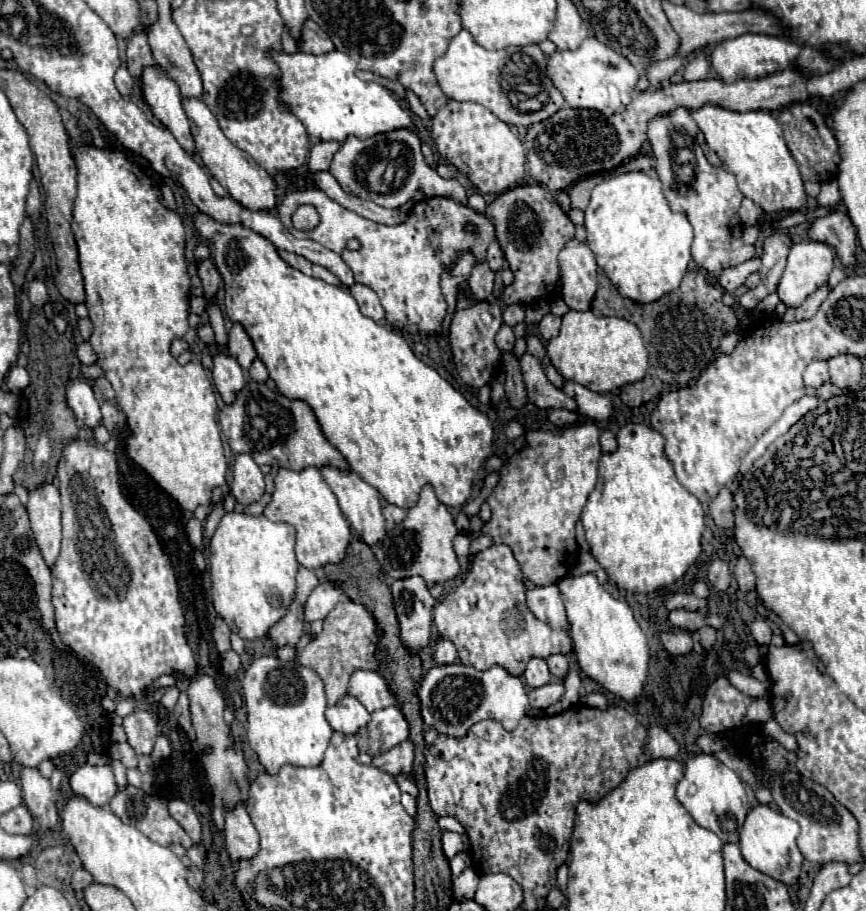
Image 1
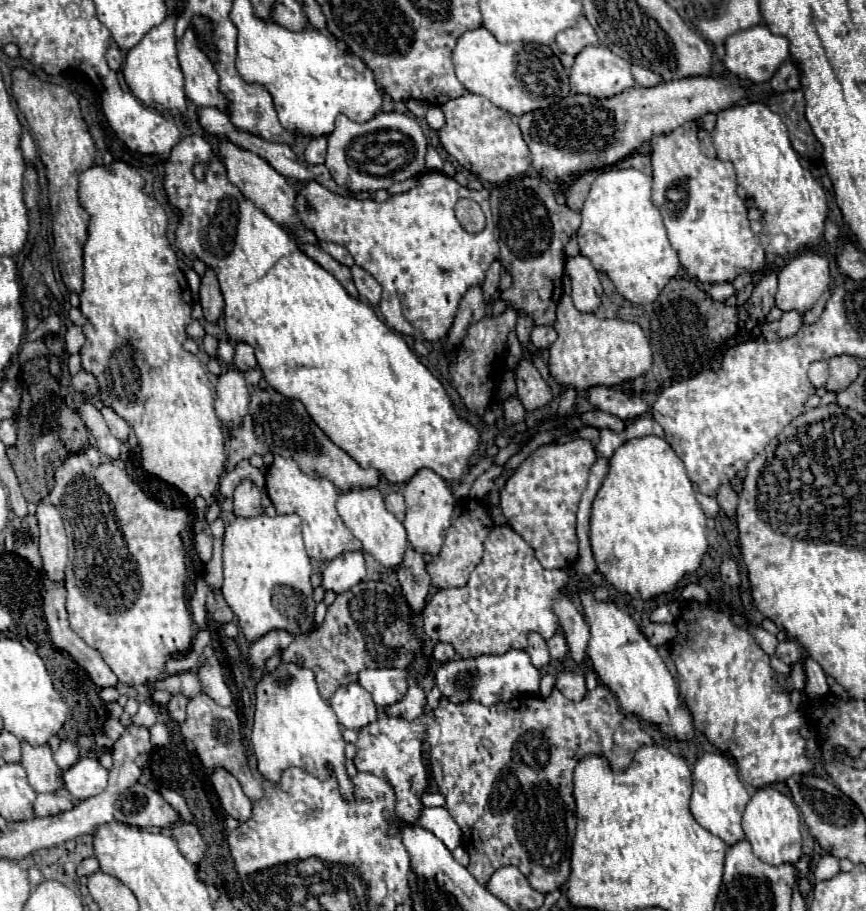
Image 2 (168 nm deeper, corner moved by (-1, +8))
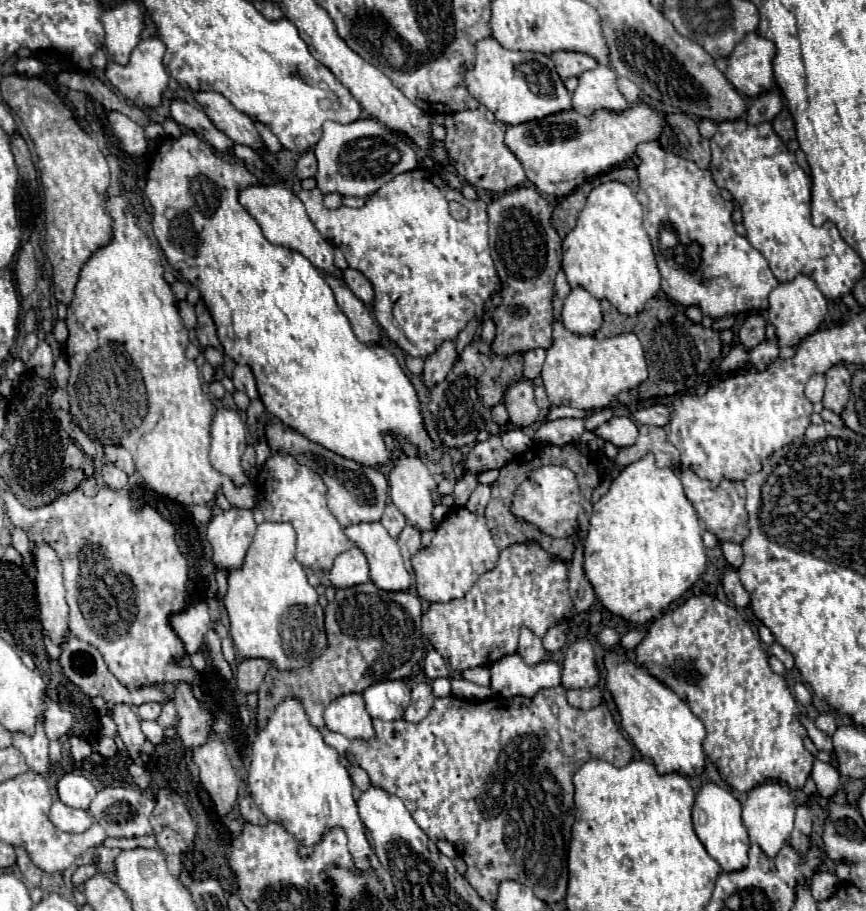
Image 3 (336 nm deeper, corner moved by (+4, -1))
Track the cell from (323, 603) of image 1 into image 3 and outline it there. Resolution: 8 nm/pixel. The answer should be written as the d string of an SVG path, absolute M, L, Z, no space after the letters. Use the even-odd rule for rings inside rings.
M352 546L348 552L340 554L334 560L334 566L330 570L330 582L334 588L350 588L356 584L364 584L368 580L368 562L356 546Z

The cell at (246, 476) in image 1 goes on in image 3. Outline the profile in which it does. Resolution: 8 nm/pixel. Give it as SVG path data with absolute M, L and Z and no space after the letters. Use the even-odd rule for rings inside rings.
M236 508L222 512L208 524L208 542L212 544L214 566L238 568L244 562L246 550L256 532L252 510Z

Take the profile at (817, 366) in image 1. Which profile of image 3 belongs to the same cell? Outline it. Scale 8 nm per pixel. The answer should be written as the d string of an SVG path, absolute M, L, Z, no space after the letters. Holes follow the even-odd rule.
M814 374L806 382L806 398L810 402L820 402L822 394L824 394L824 374Z

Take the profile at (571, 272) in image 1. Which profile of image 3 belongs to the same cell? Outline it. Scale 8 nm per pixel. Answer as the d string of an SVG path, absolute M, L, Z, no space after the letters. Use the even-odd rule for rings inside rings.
M572 288L562 308L562 322L574 334L594 334L602 324L600 300L584 288Z

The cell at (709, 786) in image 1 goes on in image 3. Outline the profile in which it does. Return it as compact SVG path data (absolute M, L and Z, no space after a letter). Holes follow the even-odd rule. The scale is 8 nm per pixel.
M710 780L704 782L694 800L692 820L694 820L696 836L702 840L706 852L710 852L710 856L714 856L714 860L718 860L718 864L722 866L724 872L740 870L748 864L750 842L748 842L748 832L740 820L740 802L728 790L720 788L718 784L714 784Z

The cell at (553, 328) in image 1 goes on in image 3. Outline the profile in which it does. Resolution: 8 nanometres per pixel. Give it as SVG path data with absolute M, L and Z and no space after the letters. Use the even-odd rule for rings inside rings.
M532 348L524 354L524 378L532 380L536 376L540 376L542 364L546 358L546 350L544 348Z

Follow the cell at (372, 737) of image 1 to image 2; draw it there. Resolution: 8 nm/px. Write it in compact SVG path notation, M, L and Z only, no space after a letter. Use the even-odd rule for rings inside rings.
M413 685L413 687L409 687L407 695L399 703L389 707L389 713L397 715L397 717L403 717L407 721L413 721L425 711L425 705L427 705L427 699L425 699L423 687L421 685Z

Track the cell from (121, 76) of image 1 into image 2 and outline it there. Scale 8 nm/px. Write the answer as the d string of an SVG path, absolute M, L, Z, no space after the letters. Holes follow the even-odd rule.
M111 45L111 47L107 49L105 59L107 59L107 63L109 63L109 67L111 67L113 71L119 71L119 69L121 69L121 65L123 65L121 51L119 51L119 47L115 47L115 45Z

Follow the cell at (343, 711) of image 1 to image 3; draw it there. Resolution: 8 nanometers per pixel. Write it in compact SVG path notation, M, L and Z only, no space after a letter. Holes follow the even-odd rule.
M346 694L334 700L324 710L324 720L328 730L338 732L348 740L354 740L354 738L370 740L374 736L372 718L368 716L360 694Z

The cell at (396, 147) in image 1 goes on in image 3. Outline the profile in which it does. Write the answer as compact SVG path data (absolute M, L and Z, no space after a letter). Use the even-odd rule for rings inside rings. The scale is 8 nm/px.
M360 118L350 124L328 120L322 130L324 134L314 148L318 158L316 182L322 194L336 192L340 196L370 196L394 176L418 166L418 156L412 144L374 118Z

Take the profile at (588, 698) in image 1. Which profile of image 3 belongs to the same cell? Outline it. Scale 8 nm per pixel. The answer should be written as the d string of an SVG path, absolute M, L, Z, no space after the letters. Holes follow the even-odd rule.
M576 638L564 654L562 686L566 689L590 690L598 684L600 672L596 668L596 654L586 638Z

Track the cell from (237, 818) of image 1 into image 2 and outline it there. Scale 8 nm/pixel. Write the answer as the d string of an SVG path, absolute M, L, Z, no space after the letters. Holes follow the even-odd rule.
M215 769L211 781L225 813L239 821L247 821L251 817L251 801L243 793L239 781L227 769Z

